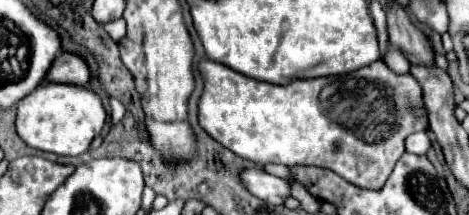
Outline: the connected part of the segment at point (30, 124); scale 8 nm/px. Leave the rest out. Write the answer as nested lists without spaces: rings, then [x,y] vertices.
[[[40,84],[18,102],[16,132],[30,148],[58,156],[80,156],[88,152],[92,138],[102,132],[104,120],[106,110],[94,92],[72,84]]]

